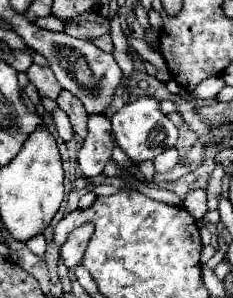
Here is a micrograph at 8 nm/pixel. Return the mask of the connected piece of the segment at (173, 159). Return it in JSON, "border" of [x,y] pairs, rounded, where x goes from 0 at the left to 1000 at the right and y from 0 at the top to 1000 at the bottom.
{"border":[[[738,493],[738,500],[704,507],[687,527],[670,527],[661,560],[670,560],[670,574],[730,574],[755,547],[764,547],[764,500]]]}

